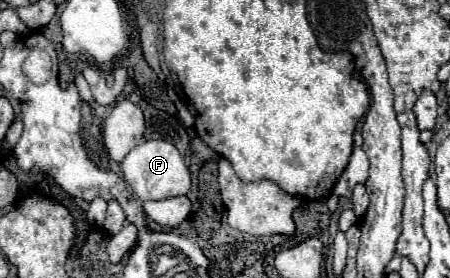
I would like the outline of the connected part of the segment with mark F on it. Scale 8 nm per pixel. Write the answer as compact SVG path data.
M143 141L135 149L129 151L125 161L121 163L125 181L129 183L131 191L137 195L139 201L149 201L149 199L169 199L169 197L179 197L187 195L191 187L191 173L189 167L185 165L183 155L177 151L175 145L167 141Z

